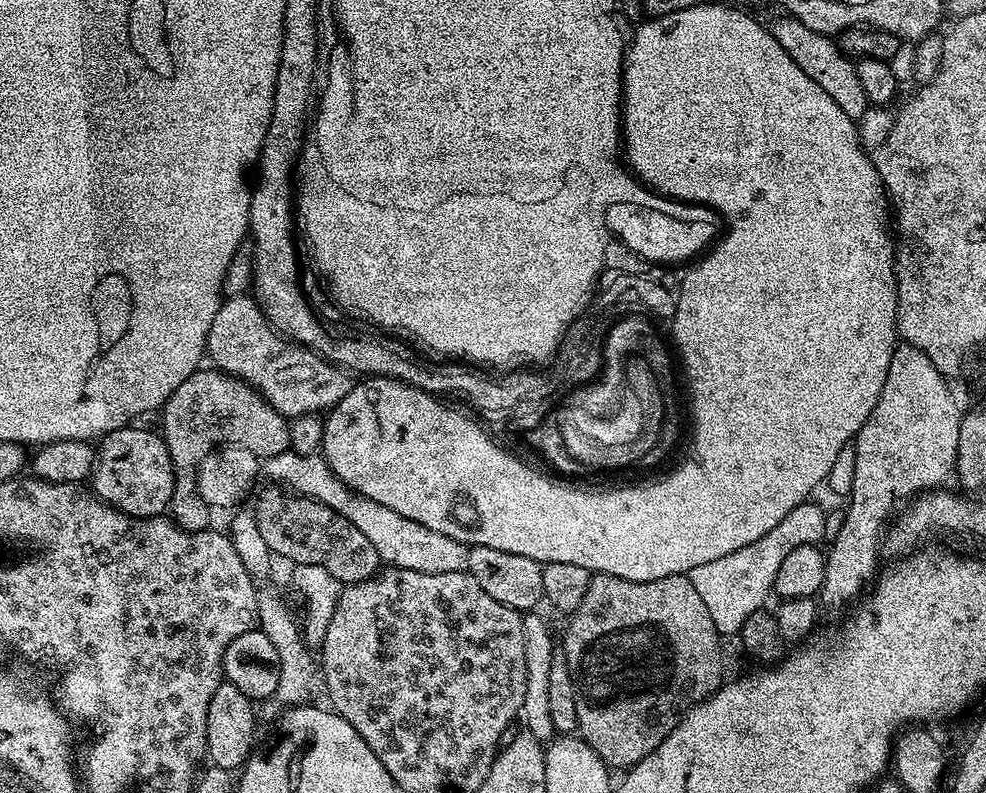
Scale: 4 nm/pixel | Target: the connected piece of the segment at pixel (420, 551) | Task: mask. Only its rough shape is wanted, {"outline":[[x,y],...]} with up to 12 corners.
{"outline":[[323,455],[263,475],[342,514],[393,568],[450,574],[468,548],[352,491]]}

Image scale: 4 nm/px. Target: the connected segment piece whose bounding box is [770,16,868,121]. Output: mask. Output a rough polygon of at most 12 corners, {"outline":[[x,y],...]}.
{"outline":[[798,19],[770,28],[775,41],[848,117],[868,103],[855,63],[827,33]]}

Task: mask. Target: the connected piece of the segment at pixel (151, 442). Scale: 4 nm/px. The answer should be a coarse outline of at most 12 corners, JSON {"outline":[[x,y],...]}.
{"outline":[[159,431],[102,437],[90,477],[127,516],[162,516],[174,466]]}

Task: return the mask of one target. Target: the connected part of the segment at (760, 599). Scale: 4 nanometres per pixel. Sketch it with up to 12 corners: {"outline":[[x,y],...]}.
{"outline":[[794,506],[762,538],[686,575],[721,637],[735,637],[774,592],[797,546],[828,520]]}

